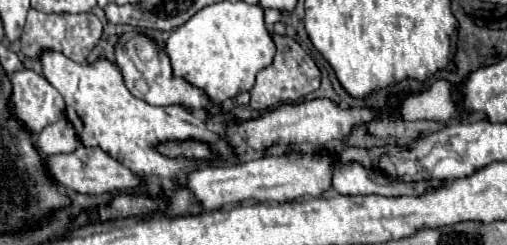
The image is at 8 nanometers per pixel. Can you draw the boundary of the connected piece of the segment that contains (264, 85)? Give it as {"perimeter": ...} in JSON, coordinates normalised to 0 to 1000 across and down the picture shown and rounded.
{"perimeter":[[[535,135],[535,151],[538,151],[538,176],[546,192],[546,224],[542,224],[538,257],[507,306],[507,331],[503,331],[499,363],[491,371],[495,380],[495,437],[507,453],[546,437],[550,420],[586,412],[586,404],[609,388],[613,371],[629,363],[629,339],[633,339],[629,273],[621,265],[621,249],[598,208],[598,192],[578,151],[546,143],[546,135]]]}

